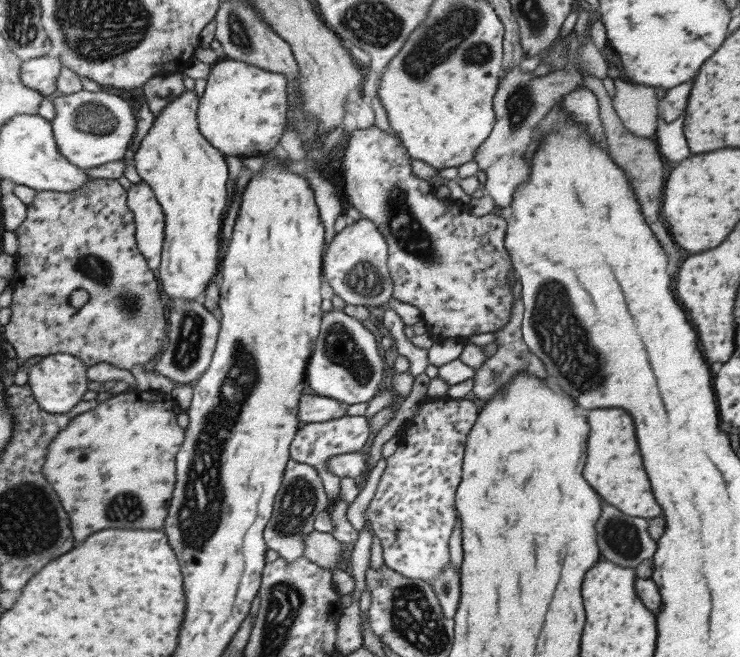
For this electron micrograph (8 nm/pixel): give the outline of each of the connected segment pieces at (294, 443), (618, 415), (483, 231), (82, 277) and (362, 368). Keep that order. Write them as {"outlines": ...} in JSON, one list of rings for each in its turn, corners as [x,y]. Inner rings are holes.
{"outlines":[[[[341,415],[326,421],[305,423],[294,434],[288,448],[288,455],[295,462],[311,465],[321,479],[327,498],[337,497],[340,478],[328,472],[326,462],[337,455],[358,454],[358,450],[361,450],[361,446],[367,442],[369,434],[370,431],[364,416]]],[[[603,408],[589,410],[587,414],[589,438],[587,438],[587,458],[583,466],[583,478],[587,484],[611,506],[632,517],[652,519],[661,515],[660,506],[655,504],[649,492],[649,482],[641,466],[641,456],[635,442],[632,418],[626,410]]],[[[374,124],[366,129],[355,129],[349,133],[347,138],[347,146],[343,152],[343,190],[347,196],[351,206],[358,210],[365,219],[369,219],[379,231],[379,234],[385,239],[387,245],[387,271],[392,283],[392,298],[405,304],[415,306],[420,312],[420,319],[428,328],[428,334],[441,335],[454,339],[464,339],[468,336],[494,333],[505,326],[509,322],[510,310],[512,302],[515,298],[512,296],[512,286],[509,285],[509,272],[513,272],[511,267],[511,259],[507,255],[504,247],[504,234],[506,229],[505,214],[497,215],[487,213],[481,217],[472,215],[471,213],[462,212],[453,204],[447,204],[445,200],[434,197],[434,189],[423,179],[417,178],[411,170],[410,156],[407,154],[405,147],[402,145],[400,138],[393,133],[388,133],[378,129]]],[[[96,178],[87,181],[80,189],[71,193],[57,191],[36,191],[33,200],[26,205],[26,213],[23,222],[15,228],[17,237],[17,249],[14,254],[15,269],[9,277],[9,289],[12,291],[12,299],[9,310],[11,318],[3,328],[3,338],[13,348],[17,364],[23,364],[27,357],[45,356],[48,354],[63,353],[78,358],[85,366],[93,366],[99,362],[106,362],[121,370],[131,370],[132,366],[147,364],[157,352],[161,350],[161,342],[165,338],[165,318],[163,318],[163,306],[159,299],[159,286],[155,282],[153,272],[147,269],[145,259],[139,254],[134,239],[134,220],[132,212],[126,205],[126,190],[115,179]],[[74,290],[84,290],[88,299],[79,308],[69,305],[69,296]]],[[[332,308],[323,312],[319,334],[304,370],[306,385],[315,395],[345,406],[367,403],[378,392],[385,369],[377,339],[376,332],[368,324],[350,318],[342,310]]]]}

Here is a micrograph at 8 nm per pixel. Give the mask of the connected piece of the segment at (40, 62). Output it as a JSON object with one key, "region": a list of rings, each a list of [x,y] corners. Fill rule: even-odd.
{"region":[[[51,54],[21,61],[18,77],[21,84],[47,96],[56,89],[56,78],[59,74],[60,61]]]}

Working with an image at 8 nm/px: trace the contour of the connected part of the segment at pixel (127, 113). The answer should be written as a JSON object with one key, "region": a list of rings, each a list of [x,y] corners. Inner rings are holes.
{"region":[[[85,89],[74,92],[73,94],[57,96],[52,101],[54,117],[50,121],[52,135],[57,150],[66,158],[73,166],[81,169],[90,169],[96,166],[104,165],[123,159],[123,154],[128,148],[132,148],[134,143],[134,132],[136,122],[133,115],[132,106],[118,95],[105,91],[90,92]]]}

